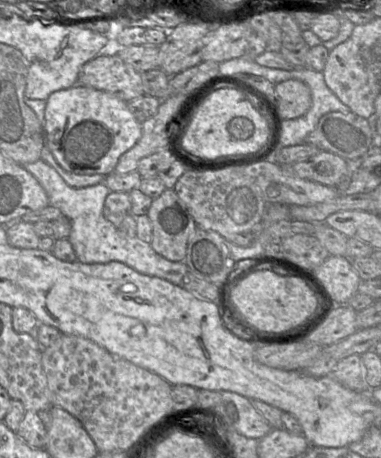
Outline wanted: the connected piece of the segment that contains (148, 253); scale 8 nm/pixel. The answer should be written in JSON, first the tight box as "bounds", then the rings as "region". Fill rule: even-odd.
{"bounds":[22,159,188,287],"region":[[[41,159],[22,166],[43,187],[48,196],[49,205],[58,208],[71,221],[71,231],[67,239],[74,249],[77,261],[84,264],[117,261],[141,274],[159,277],[183,287],[183,278],[188,271],[184,261],[169,261],[155,252],[150,243],[137,237],[129,238],[121,235],[119,230],[105,218],[103,207],[110,190],[104,182],[84,188],[72,188],[53,167]]]}

